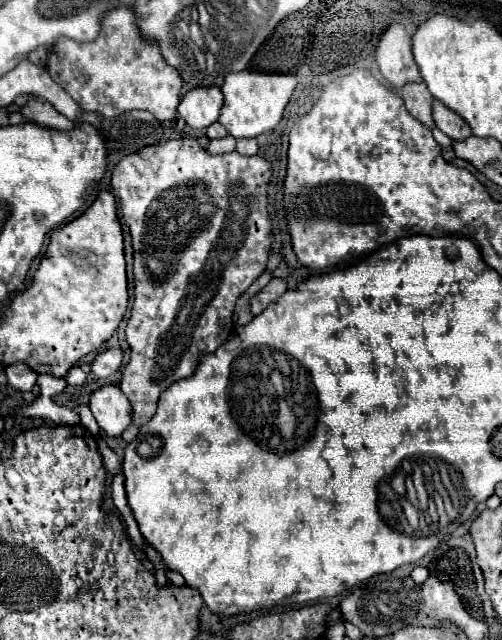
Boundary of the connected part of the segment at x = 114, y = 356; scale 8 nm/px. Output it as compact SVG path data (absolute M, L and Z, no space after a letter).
M108 348L106 352L98 354L94 364L92 364L92 372L98 376L98 378L108 378L110 374L118 372L120 366L122 366L122 360L124 360L124 354L120 348Z

